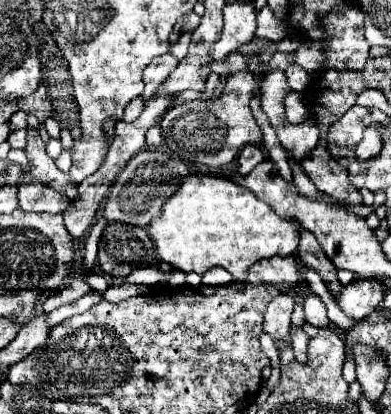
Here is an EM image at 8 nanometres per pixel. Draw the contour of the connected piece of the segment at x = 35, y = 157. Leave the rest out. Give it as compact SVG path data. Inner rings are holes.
M27 128L29 130L29 140L27 140L27 156L29 156L29 170L31 170L31 176L35 182L41 182L41 184L47 184L47 186L53 186L55 190L63 192L67 198L75 198L77 196L77 184L71 182L69 174L61 172L57 166L55 166L55 160L51 160L45 152L45 144L39 136L39 130L35 128Z

